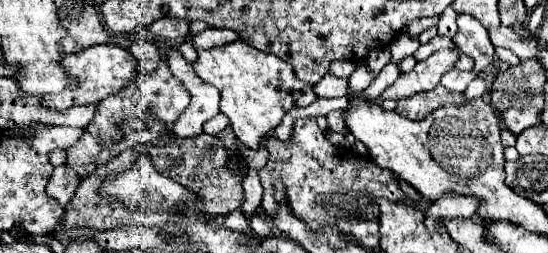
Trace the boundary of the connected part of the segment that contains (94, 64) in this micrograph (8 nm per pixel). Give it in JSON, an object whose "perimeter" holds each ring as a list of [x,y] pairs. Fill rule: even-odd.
{"perimeter":[[[92,45],[80,53],[66,55],[62,61],[64,61],[62,65],[68,69],[68,73],[78,79],[78,89],[68,89],[58,95],[44,95],[42,103],[52,109],[68,109],[72,105],[100,103],[108,95],[118,93],[120,89],[128,87],[132,81],[138,79],[138,65],[136,65],[132,53],[118,45]]]}

